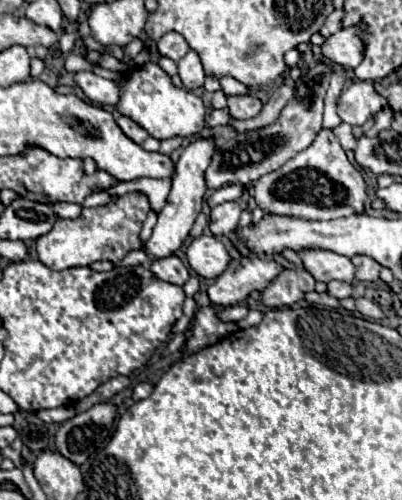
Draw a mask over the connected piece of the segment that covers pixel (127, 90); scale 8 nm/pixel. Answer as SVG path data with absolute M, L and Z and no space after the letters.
M146 62L134 70L130 70L122 82L116 82L120 90L120 100L114 106L120 114L132 118L140 124L150 136L164 140L172 136L192 136L204 128L204 114L206 108L198 96L194 96L186 88L176 88L170 76L154 62Z

